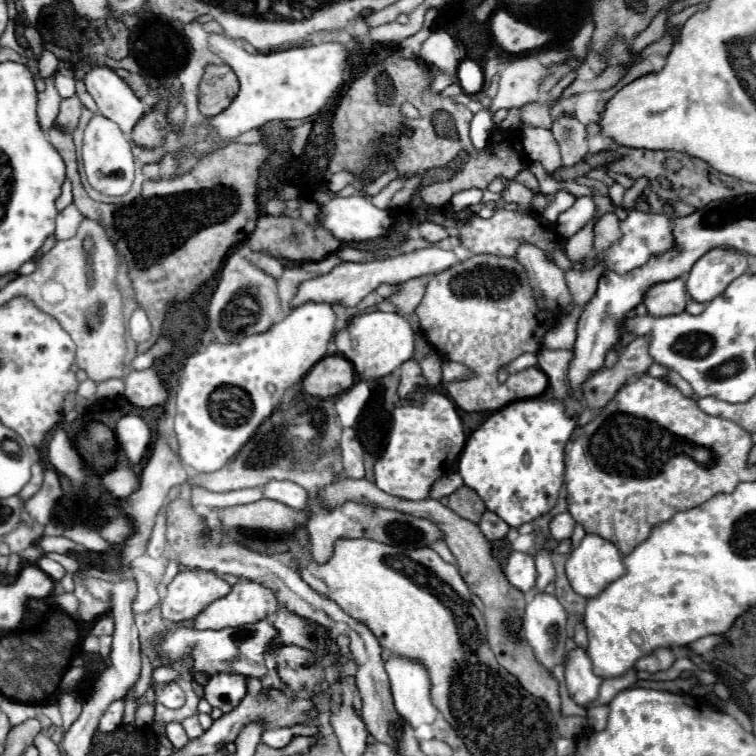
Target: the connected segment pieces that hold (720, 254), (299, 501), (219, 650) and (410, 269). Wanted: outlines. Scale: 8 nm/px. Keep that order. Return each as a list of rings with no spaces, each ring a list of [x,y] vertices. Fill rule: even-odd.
[[[711,249],[705,253],[687,275],[687,295],[693,301],[707,303],[721,295],[731,281],[747,269],[747,257],[735,249]]]
[[[269,481],[263,489],[263,495],[267,499],[275,499],[295,511],[305,511],[307,509],[307,491],[293,483],[293,481]]]
[[[263,619],[261,623],[231,629],[225,631],[197,631],[191,627],[177,627],[169,637],[163,637],[163,633],[157,633],[151,641],[151,649],[155,655],[159,655],[169,667],[179,665],[185,657],[193,659],[191,673],[235,673],[245,677],[261,677],[261,655],[265,653],[265,647],[269,645],[269,639],[273,639],[273,625],[269,619]]]
[[[429,247],[429,249],[419,249],[407,255],[397,255],[389,257],[385,261],[369,261],[369,263],[349,263],[343,261],[335,265],[329,273],[319,275],[315,279],[309,279],[299,285],[295,297],[291,299],[291,307],[299,307],[303,303],[329,303],[329,305],[343,305],[343,307],[355,307],[365,295],[375,291],[381,283],[405,283],[413,277],[421,275],[435,275],[445,271],[451,265],[457,265],[459,257],[451,249],[439,249],[439,247]]]

